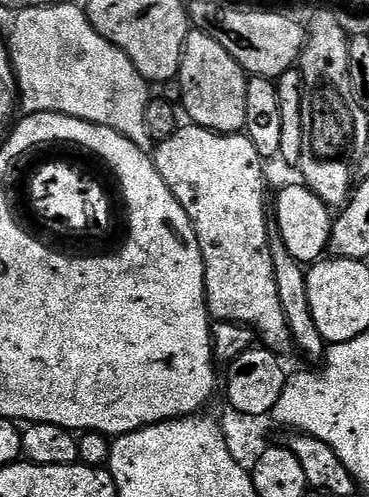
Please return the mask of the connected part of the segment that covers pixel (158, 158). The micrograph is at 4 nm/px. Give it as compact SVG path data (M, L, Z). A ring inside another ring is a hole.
M190 122L185 126L176 129L167 140L157 141L155 152L152 152L152 159L156 170L160 174L160 178L164 178L164 186L168 186L168 190L172 190L172 194L176 198L176 202L180 202L180 206L184 206L184 214L188 214L188 218L194 227L196 238L200 242L200 254L204 258L204 282L206 283L206 308L210 311L211 317L215 321L225 322L227 324L245 324L256 330L256 336L259 341L270 351L279 354L285 354L291 351L290 331L288 330L288 322L284 318L284 310L280 306L280 294L276 290L276 282L274 281L274 271L272 270L272 254L270 253L270 237L271 229L266 229L266 220L268 224L268 200L266 204L266 196L262 193L262 164L264 158L256 150L256 146L252 146L252 142L245 134L227 134L225 132L213 132L207 128L200 127L199 124Z

